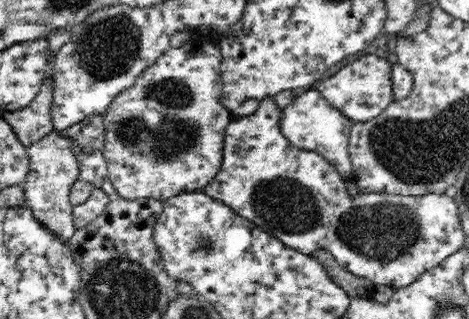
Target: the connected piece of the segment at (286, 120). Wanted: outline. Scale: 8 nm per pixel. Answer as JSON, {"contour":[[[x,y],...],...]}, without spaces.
{"contour":[[[307,90],[297,96],[280,113],[281,133],[296,147],[308,152],[317,152],[337,168],[345,181],[351,180],[352,161],[350,158],[350,131],[354,122],[345,117],[316,90]]]}

